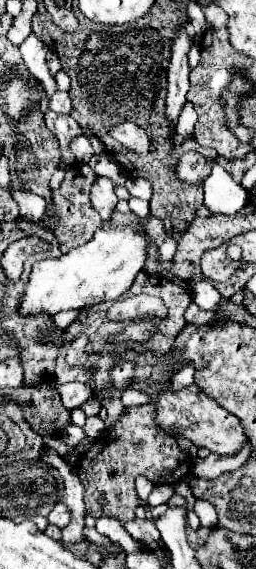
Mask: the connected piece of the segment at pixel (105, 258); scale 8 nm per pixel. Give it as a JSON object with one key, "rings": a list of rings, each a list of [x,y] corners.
{"rings":[[[143,223],[137,227],[111,227],[105,225],[103,229],[95,231],[93,239],[81,247],[71,249],[69,253],[57,259],[43,259],[33,265],[29,281],[25,285],[19,315],[23,317],[37,317],[61,311],[81,311],[85,307],[93,307],[103,301],[117,301],[125,295],[137,273],[143,269],[145,263],[145,249],[149,239],[145,235]]]}

